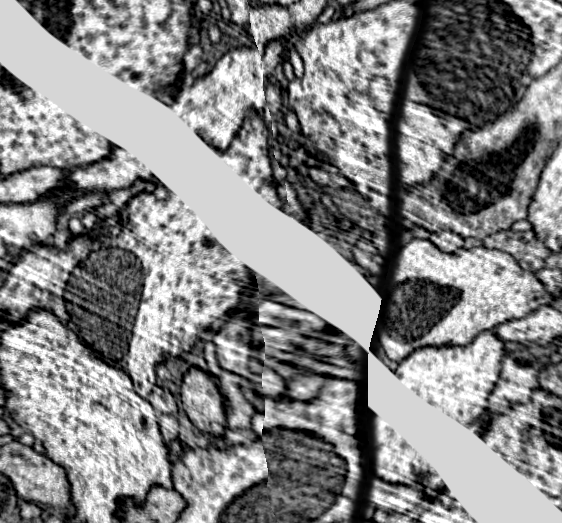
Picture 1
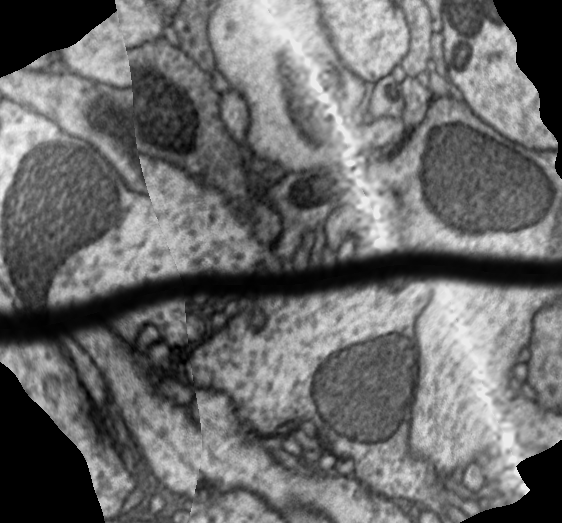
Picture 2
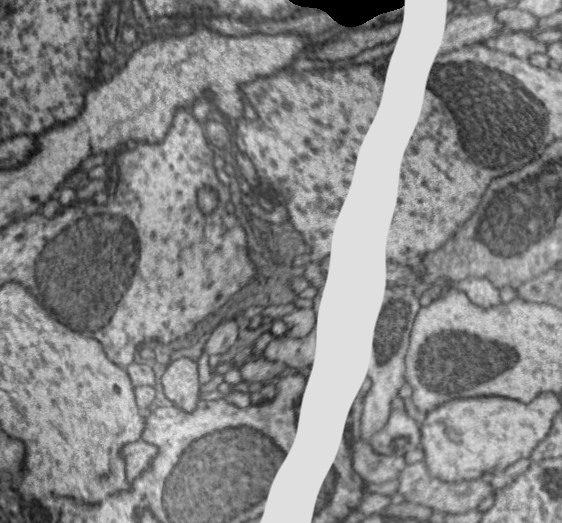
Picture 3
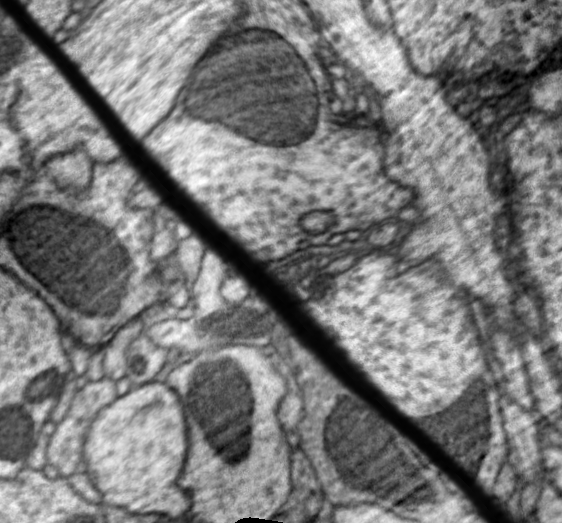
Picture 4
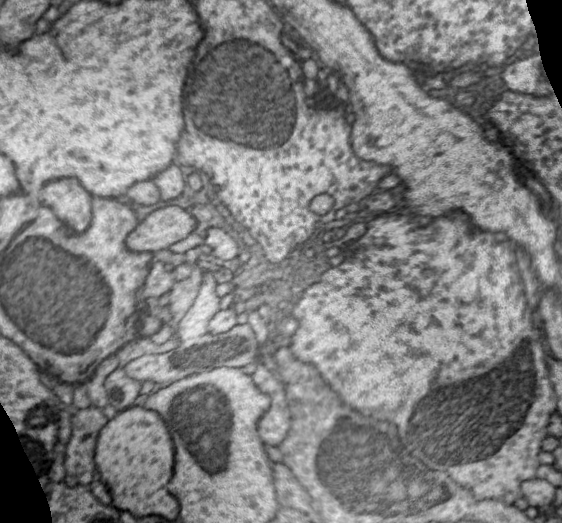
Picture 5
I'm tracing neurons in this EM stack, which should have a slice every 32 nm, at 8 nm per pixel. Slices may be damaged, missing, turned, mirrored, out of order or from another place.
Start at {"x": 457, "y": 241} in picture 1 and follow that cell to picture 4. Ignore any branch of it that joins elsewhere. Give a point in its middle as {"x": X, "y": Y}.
{"x": 291, "y": 409}

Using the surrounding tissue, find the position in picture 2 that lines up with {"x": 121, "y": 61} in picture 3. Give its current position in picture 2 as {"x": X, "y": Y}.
{"x": 182, "y": 502}

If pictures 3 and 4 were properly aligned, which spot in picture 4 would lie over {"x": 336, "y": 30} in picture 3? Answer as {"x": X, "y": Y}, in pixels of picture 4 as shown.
{"x": 521, "y": 330}

